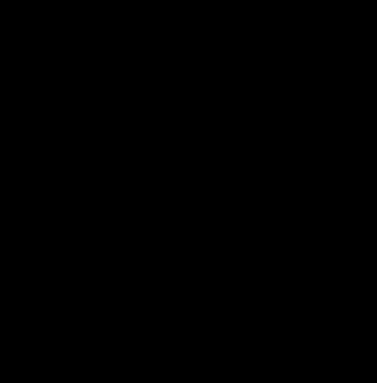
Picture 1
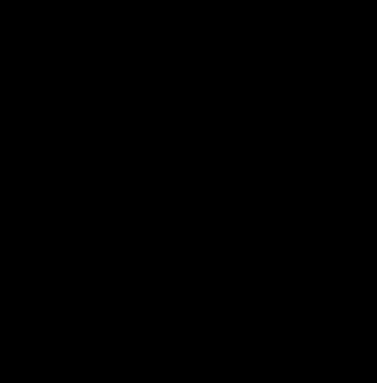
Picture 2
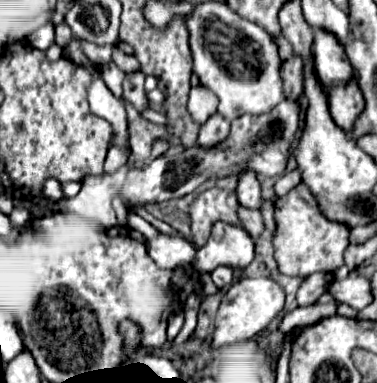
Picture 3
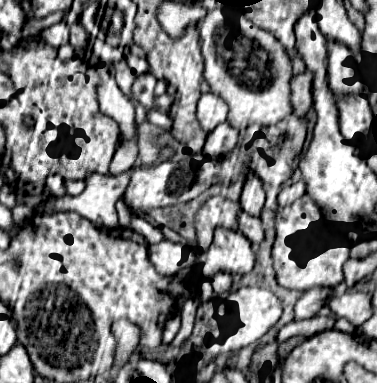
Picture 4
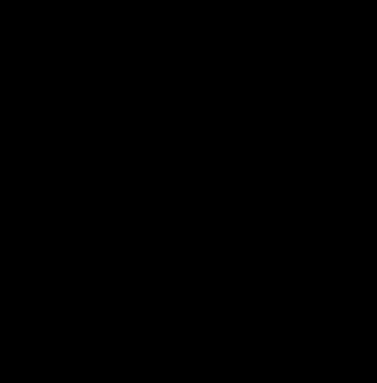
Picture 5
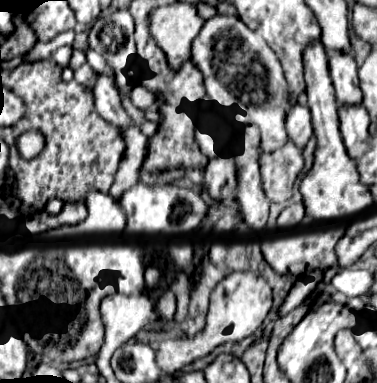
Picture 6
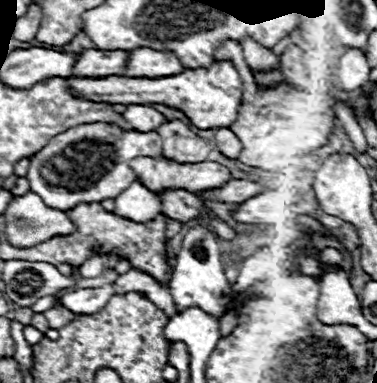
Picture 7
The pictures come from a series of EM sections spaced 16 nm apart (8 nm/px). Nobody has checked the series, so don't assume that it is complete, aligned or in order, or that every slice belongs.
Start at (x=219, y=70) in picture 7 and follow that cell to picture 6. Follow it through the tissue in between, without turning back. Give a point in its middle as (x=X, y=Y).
(x=332, y=191)

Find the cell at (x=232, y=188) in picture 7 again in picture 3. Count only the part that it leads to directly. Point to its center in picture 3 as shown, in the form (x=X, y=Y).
(x=251, y=221)

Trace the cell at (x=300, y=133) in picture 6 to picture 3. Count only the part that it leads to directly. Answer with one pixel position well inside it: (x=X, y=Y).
(x=294, y=71)

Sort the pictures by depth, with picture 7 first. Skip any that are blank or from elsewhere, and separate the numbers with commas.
7, 6, 4, 3

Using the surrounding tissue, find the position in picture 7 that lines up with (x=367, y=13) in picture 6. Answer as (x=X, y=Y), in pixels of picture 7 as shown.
(x=46, y=28)

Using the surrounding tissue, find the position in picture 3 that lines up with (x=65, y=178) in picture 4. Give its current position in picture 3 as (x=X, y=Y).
(x=60, y=180)

